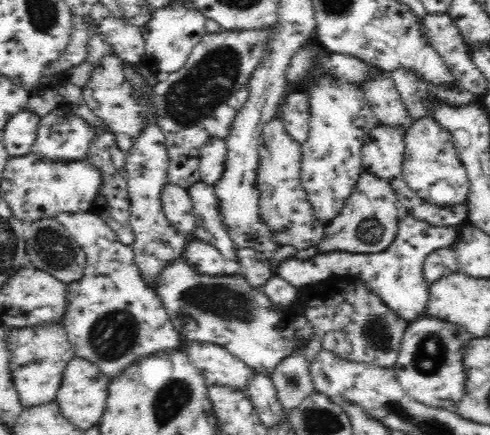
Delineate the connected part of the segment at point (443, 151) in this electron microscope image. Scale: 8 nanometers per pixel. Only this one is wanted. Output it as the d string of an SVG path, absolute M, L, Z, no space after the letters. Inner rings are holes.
M432 117L414 120L405 133L405 156L402 178L422 199L440 207L465 203L469 177L445 127Z

